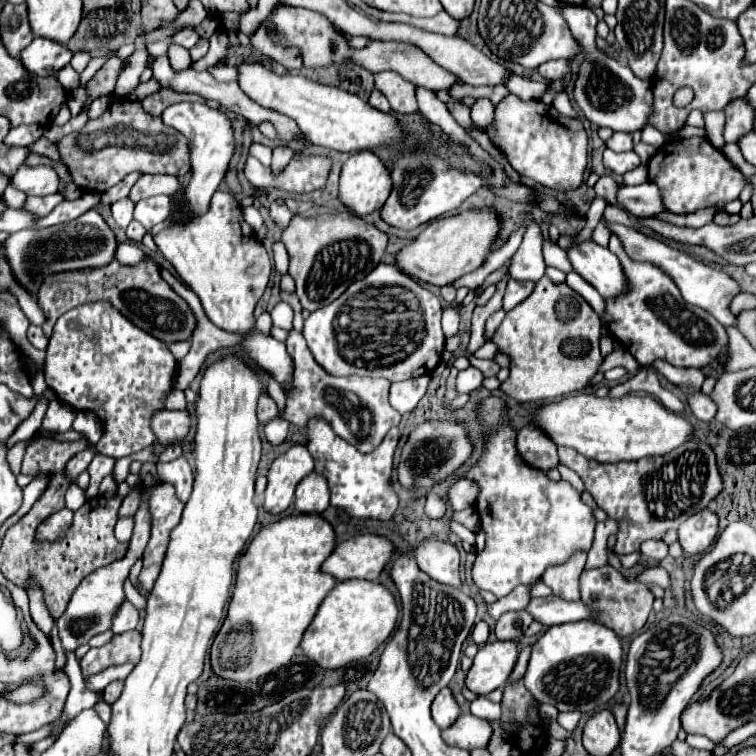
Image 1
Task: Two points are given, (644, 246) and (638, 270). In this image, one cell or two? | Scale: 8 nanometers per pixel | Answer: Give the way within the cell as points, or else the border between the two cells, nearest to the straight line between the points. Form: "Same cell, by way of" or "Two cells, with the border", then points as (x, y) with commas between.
Two cells, with the border (619, 236), (620, 242), (623, 242), (627, 255), (630, 255), (634, 260), (637, 261), (648, 261), (650, 264), (658, 265), (666, 273)

